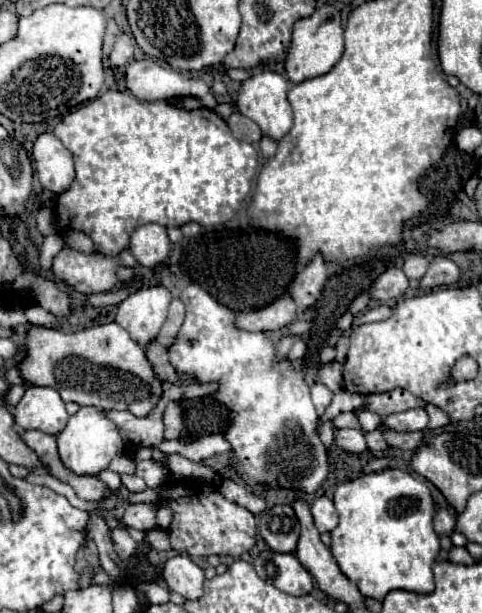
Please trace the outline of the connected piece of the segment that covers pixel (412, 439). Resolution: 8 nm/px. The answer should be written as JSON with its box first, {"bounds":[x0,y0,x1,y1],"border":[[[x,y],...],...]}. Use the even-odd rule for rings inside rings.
{"bounds":[379,425,423,451],"border":[[[379,425],[379,431],[383,433],[383,439],[387,441],[387,445],[389,447],[393,447],[393,449],[403,449],[403,451],[415,451],[417,447],[419,447],[419,443],[421,443],[421,439],[423,439],[423,435],[421,435],[421,431],[413,431],[413,433],[409,433],[409,431],[405,431],[405,433],[399,433],[399,431],[395,431],[395,429],[389,429],[387,425]]]}

